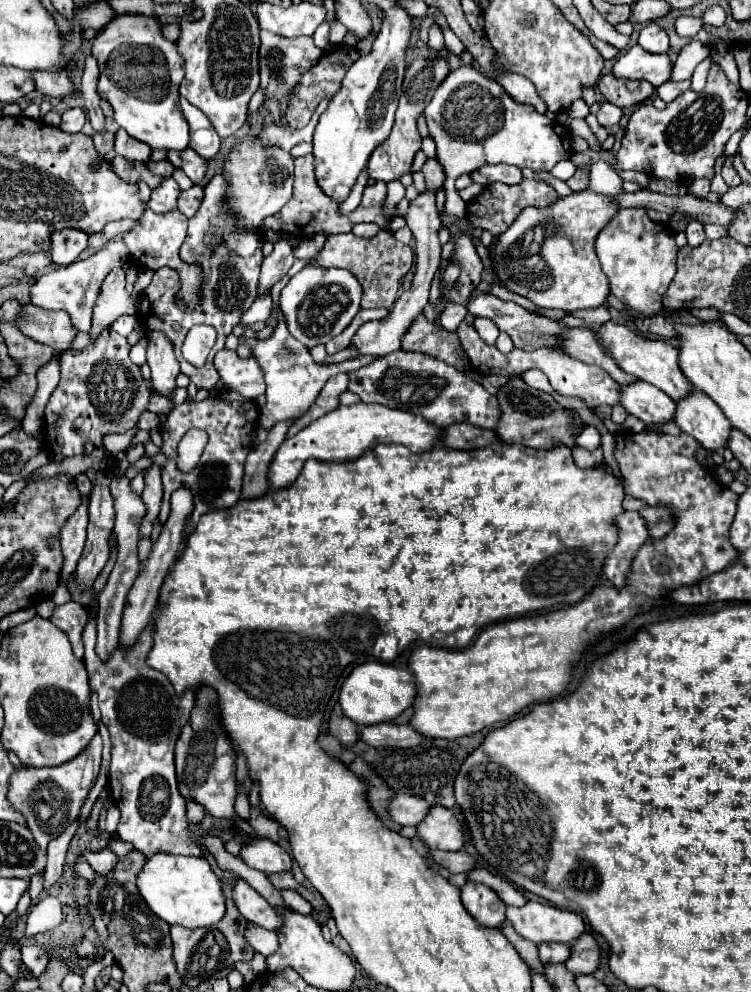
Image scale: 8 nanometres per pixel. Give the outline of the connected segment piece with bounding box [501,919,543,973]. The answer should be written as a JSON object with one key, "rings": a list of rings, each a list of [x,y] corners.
{"rings":[[[509,919],[503,921],[501,931],[503,931],[503,935],[509,939],[509,943],[517,949],[517,953],[525,959],[525,963],[527,963],[533,971],[543,973],[543,963],[541,963],[541,959],[539,959],[537,943],[531,943],[531,941],[527,941],[527,939],[523,939],[523,937],[511,927],[511,921],[509,921]]]}

